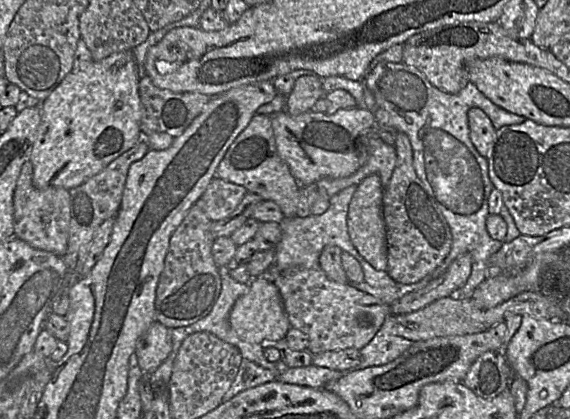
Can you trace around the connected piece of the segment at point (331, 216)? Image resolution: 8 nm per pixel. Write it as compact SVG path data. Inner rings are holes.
M357 185L349 186L330 198L328 209L321 215L312 215L305 218L291 217L284 218L281 224L282 238L275 248L275 264L278 270L290 267L311 268L319 263L319 255L324 245L339 247L343 252L347 252L360 264L364 282L372 287L393 286L396 282L386 271L376 270L357 251L351 242L347 227L347 215L350 201L357 189Z

